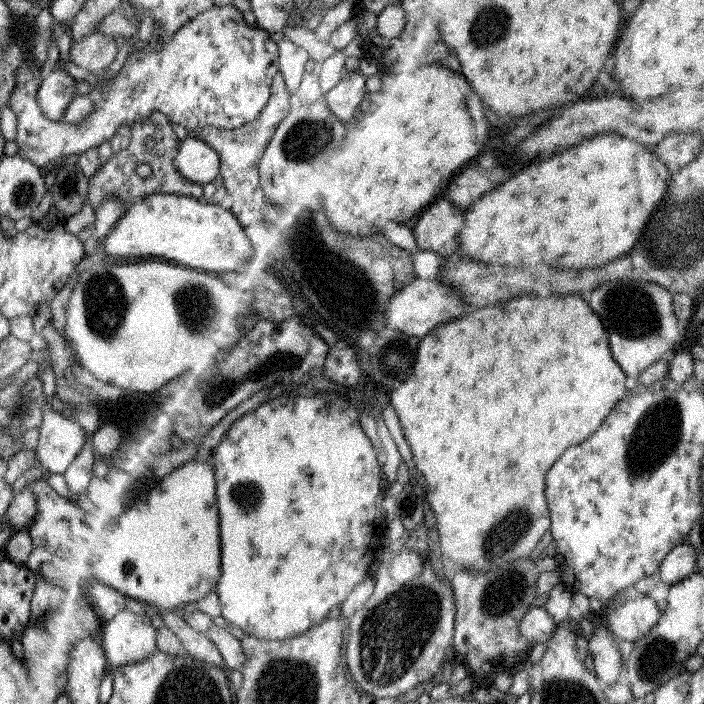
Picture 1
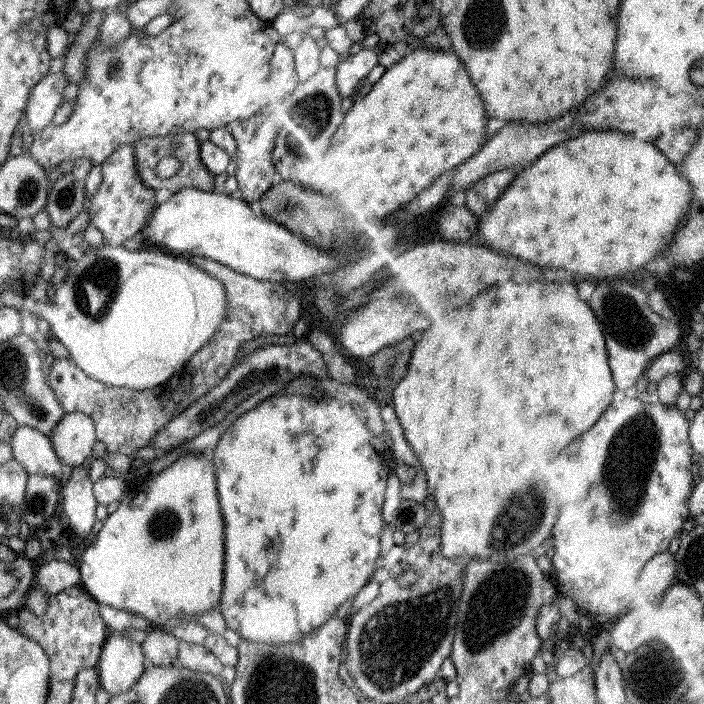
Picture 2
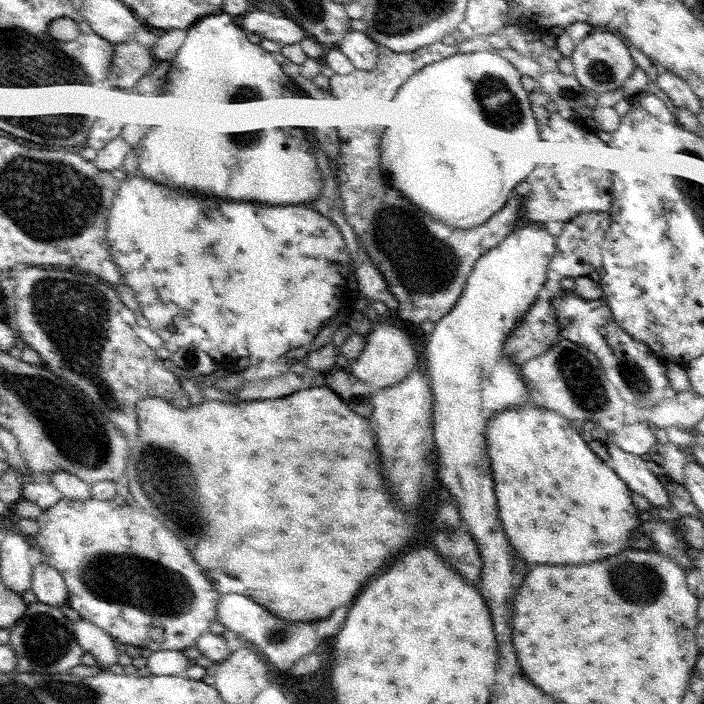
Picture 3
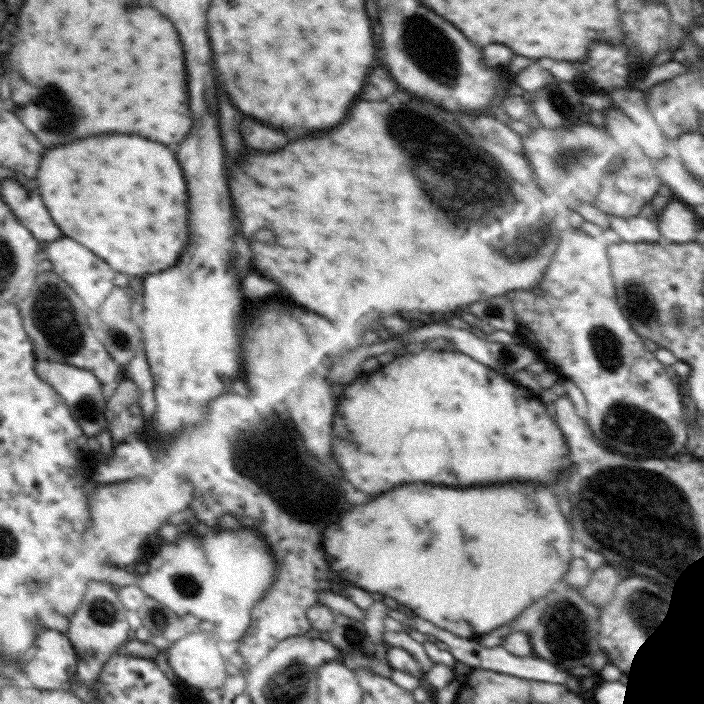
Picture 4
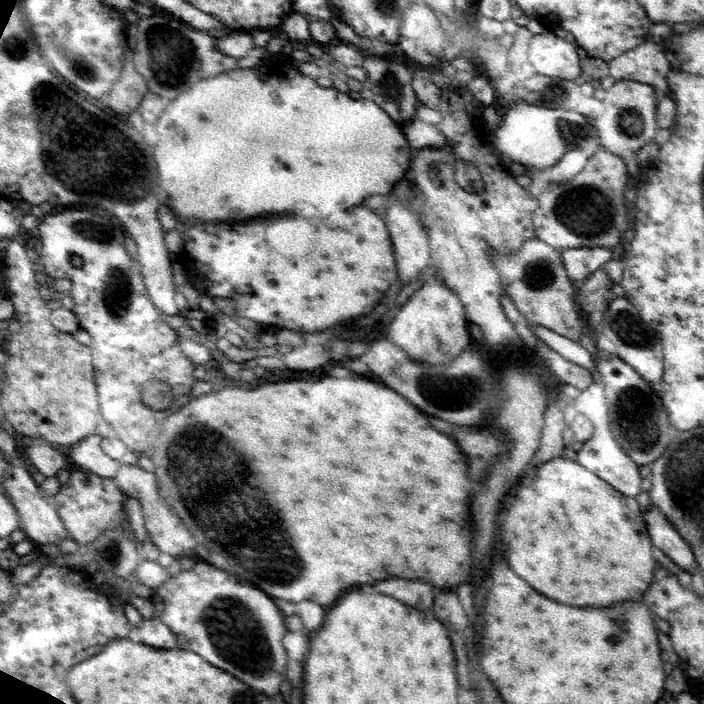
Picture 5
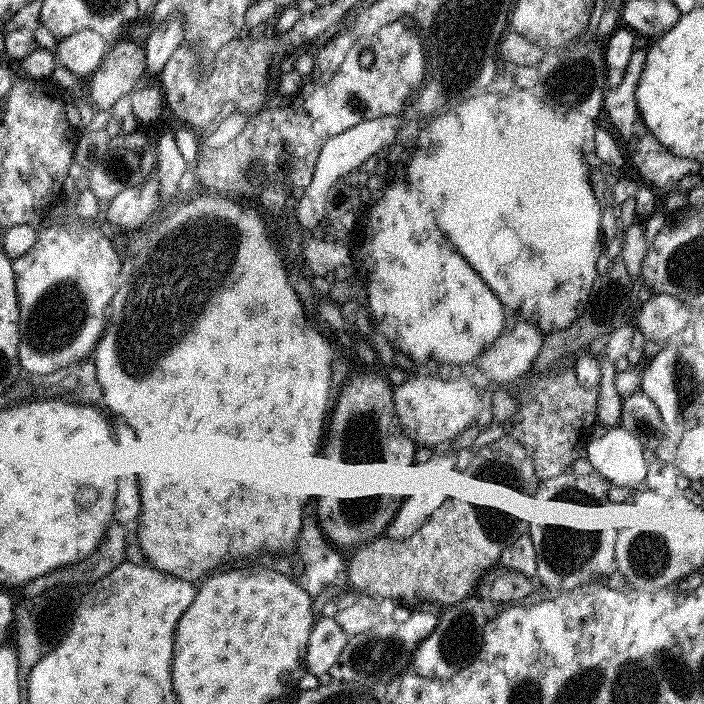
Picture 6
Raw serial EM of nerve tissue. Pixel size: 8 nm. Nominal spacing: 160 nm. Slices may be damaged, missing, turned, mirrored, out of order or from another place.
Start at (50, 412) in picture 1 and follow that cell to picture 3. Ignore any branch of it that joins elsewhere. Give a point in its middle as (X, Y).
(361, 51)

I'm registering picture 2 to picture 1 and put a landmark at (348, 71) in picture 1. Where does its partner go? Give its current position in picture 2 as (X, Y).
(348, 59)

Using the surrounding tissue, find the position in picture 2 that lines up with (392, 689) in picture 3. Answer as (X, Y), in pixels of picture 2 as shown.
(647, 220)

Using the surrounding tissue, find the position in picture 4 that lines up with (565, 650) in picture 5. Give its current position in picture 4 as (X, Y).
(109, 77)

